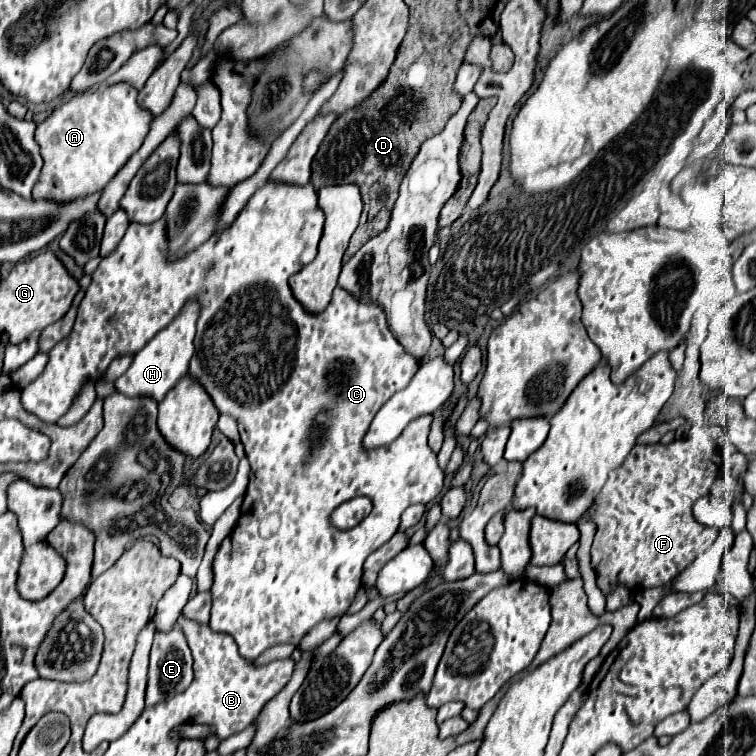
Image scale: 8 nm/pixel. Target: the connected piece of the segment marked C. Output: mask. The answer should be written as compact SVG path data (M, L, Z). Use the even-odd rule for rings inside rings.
M267 182L265 186L261 186L251 200L245 204L245 210L237 214L237 218L223 230L215 232L209 240L205 240L197 250L189 252L187 256L183 256L181 260L169 260L167 256L167 248L169 248L169 234L167 234L167 216L163 216L161 220L153 222L153 224L137 224L131 222L123 240L119 242L119 246L101 260L101 264L97 266L97 270L91 276L91 284L85 292L85 298L79 304L77 310L77 320L73 326L73 332L63 338L61 342L57 342L53 346L53 350L49 352L49 362L45 366L45 370L25 388L21 388L21 404L27 412L35 414L39 420L47 422L47 424L55 424L75 402L75 398L81 394L81 390L89 384L89 382L97 382L97 378L107 370L107 364L111 364L115 358L121 356L135 356L159 330L163 330L167 324L171 324L177 314L183 310L183 306L189 300L195 300L199 304L199 320L197 320L197 338L195 338L195 354L191 358L191 366L189 366L189 374L191 378L195 378L205 392L211 396L211 400L215 402L217 410L221 414L229 414L237 420L239 424L239 434L241 434L241 442L245 446L245 454L247 460L251 464L251 480L247 486L247 494L243 498L241 504L241 516L237 526L233 528L233 532L221 542L215 560L213 560L213 586L211 586L211 596L213 596L213 608L211 608L211 630L215 632L227 632L235 638L237 646L239 646L239 654L253 662L259 654L263 654L267 648L277 646L277 644L299 644L299 640L319 622L323 620L331 620L331 618L341 618L347 608L351 606L357 590L361 588L361 576L363 576L363 562L367 560L367 556L371 552L375 552L377 548L381 548L385 542L389 542L393 538L393 534L399 530L401 524L401 514L407 506L411 504L427 504L431 500L437 498L437 494L443 488L443 478L445 472L439 468L437 464L437 454L427 446L427 434L429 434L429 424L433 420L433 416L421 416L411 422L403 436L399 436L399 444L391 444L387 448L375 448L375 450L363 450L361 440L365 436L365 432L369 430L371 420L375 418L375 414L379 412L379 408L399 390L403 390L411 378L415 376L415 372L419 370L419 362L407 354L403 350L403 346L397 344L397 338L391 334L385 314L379 306L375 304L361 304L359 300L355 300L347 290L337 288L333 292L333 298L327 306L325 312L321 314L309 314L301 308L301 304L293 298L291 288L289 288L289 276L297 274L305 264L311 262L311 258L317 254L317 244L323 232L323 212L317 206L317 194L311 188L311 184L307 186L289 186L289 184L275 184L275 182ZM353 496L369 496L373 500L373 510L355 528L351 530L337 530L329 524L329 512L333 512L335 506L339 506L343 500L351 500Z

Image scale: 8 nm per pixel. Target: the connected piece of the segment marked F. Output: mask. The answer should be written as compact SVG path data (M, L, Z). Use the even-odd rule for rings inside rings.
M675 440L669 446L639 444L631 450L631 456L627 456L623 466L611 472L603 490L583 512L583 518L589 518L597 528L591 546L591 568L595 570L597 586L605 596L609 596L617 584L627 586L633 593L653 586L663 586L671 582L683 568L687 568L701 550L709 548L717 540L719 532L715 528L699 524L697 520L693 520L691 514L693 504L699 498L711 494L717 474L717 464L703 456L687 440Z

